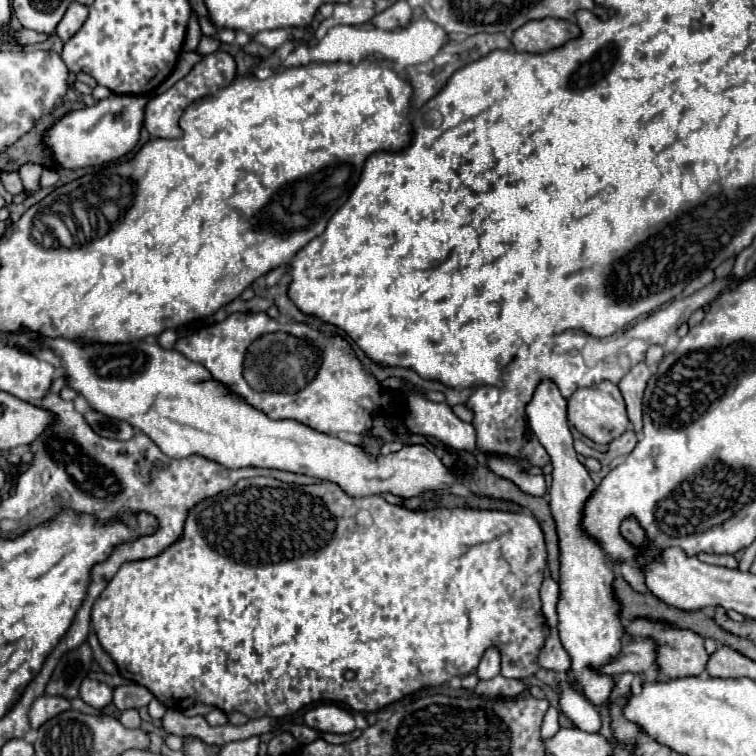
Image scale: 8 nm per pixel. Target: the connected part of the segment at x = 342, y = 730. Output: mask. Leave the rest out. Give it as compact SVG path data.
M321 704L305 712L305 724L321 732L335 734L349 734L355 730L353 714L335 704Z

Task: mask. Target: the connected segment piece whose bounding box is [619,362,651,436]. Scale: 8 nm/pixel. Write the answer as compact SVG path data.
M639 362L637 366L631 368L631 372L619 382L619 390L625 398L625 404L627 404L627 414L629 414L629 420L633 424L633 430L641 436L643 432L643 418L641 418L641 398L643 398L643 392L645 392L645 386L647 386L647 380L649 380L649 370L647 370L647 364L645 362Z

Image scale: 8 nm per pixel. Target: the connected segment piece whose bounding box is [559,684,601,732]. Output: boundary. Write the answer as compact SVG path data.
M569 684L561 686L561 710L563 714L579 728L585 732L597 732L601 728L601 718L597 714L597 710Z

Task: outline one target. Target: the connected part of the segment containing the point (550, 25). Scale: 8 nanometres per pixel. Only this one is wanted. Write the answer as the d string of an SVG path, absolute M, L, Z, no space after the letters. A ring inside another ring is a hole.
M541 18L541 20L529 20L521 28L517 28L511 34L511 44L517 52L547 52L577 36L579 28L575 22Z

